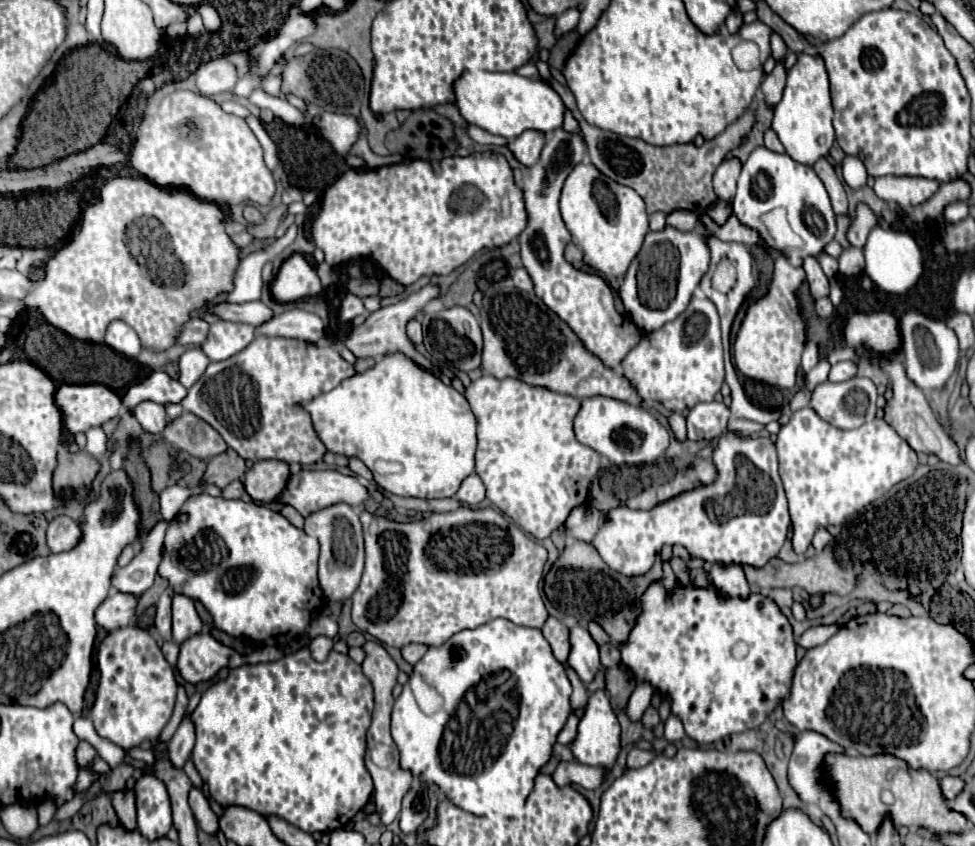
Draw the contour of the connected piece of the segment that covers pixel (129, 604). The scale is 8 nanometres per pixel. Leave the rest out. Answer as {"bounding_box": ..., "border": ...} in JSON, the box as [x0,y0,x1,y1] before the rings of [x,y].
{"bounding_box":[96,591,138,631],"border":[[[116,591],[96,609],[96,623],[108,631],[116,631],[116,627],[128,627],[134,621],[138,599],[138,595],[124,595],[122,591]]]}

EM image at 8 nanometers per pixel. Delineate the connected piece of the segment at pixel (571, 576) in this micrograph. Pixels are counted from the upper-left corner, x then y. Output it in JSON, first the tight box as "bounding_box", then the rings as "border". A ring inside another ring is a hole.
{"bounding_box":[544,541,662,643],"border":[[[576,541],[566,545],[548,575],[544,577],[544,593],[548,601],[564,615],[574,615],[576,619],[596,621],[616,643],[624,643],[634,625],[634,617],[640,611],[638,595],[656,579],[662,577],[660,565],[654,565],[648,575],[626,577],[612,571],[598,551],[590,543]],[[588,605],[588,607],[586,607]]]}

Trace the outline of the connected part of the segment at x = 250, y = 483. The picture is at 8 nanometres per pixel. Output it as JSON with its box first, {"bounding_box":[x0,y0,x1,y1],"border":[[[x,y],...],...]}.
{"bounding_box":[242,461,288,505],"border":[[[256,461],[246,471],[242,483],[256,503],[268,505],[284,491],[288,475],[288,465],[282,461]]]}

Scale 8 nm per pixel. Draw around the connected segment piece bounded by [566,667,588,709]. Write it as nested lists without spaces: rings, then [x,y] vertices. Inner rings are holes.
[[[566,667],[566,673],[568,673],[568,679],[570,679],[570,683],[572,683],[572,697],[570,697],[572,707],[574,707],[574,709],[584,707],[584,705],[586,705],[586,697],[588,697],[584,683],[578,679],[578,675],[576,675],[570,667]]]

